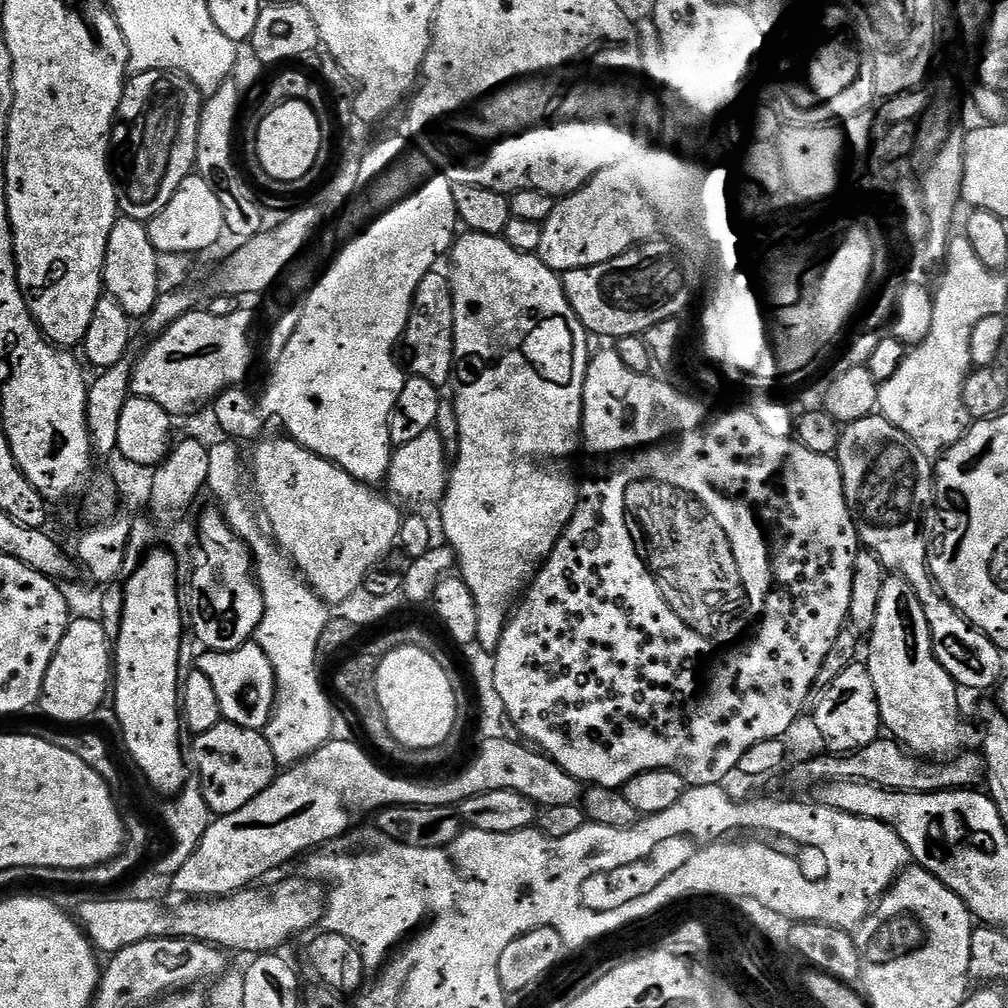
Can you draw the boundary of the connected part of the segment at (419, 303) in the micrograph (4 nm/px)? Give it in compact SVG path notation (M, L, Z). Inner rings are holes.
M433 270L418 282L418 290L412 299L412 312L404 327L402 352L407 371L425 379L435 388L443 389L451 381L454 358L454 318L452 317L452 290L450 280L440 270Z

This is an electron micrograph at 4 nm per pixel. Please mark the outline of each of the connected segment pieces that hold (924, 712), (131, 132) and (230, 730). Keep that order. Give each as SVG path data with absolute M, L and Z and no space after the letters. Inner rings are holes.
M895 574L887 575L884 579L881 597L878 600L878 613L875 618L874 626L868 633L868 639L870 644L866 646L866 652L868 648L868 657L866 657L866 663L870 670L870 678L874 682L874 690L878 694L878 710L880 711L881 725L886 729L887 735L891 739L896 740L899 744L904 745L909 752L921 757L921 758L948 758L953 754L961 751L962 745L960 745L960 696L958 691L958 685L955 680L950 678L950 674L946 671L942 665L938 662L938 658L933 653L932 635L930 634L929 623L926 619L926 612L922 609L922 604L918 601L918 596L914 592L914 588L910 586L905 579Z
M153 70L151 72L137 72L125 83L124 93L120 99L120 108L116 111L116 123L112 125L112 134L110 137L110 160L114 165L116 181L116 207L129 220L150 221L160 213L174 198L174 190L188 176L193 175L196 166L196 139L198 138L198 126L200 125L200 110L202 107L202 93L200 89L191 84L187 78L175 70Z
M221 722L192 741L191 763L199 776L209 810L216 816L234 814L258 798L278 775L278 765L263 731ZM196 763L196 768L195 764Z

